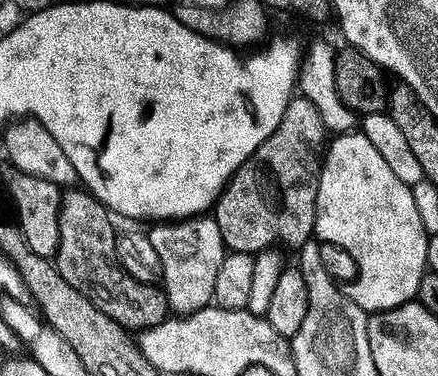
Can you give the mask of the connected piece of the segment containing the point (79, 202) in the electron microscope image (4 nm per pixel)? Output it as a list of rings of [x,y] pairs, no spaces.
[[[66,191],[61,197],[59,250],[55,257],[59,274],[122,328],[139,334],[159,326],[171,316],[164,291],[156,284],[140,284],[123,268],[116,253],[119,228],[113,225],[114,217],[88,191],[77,191]]]

